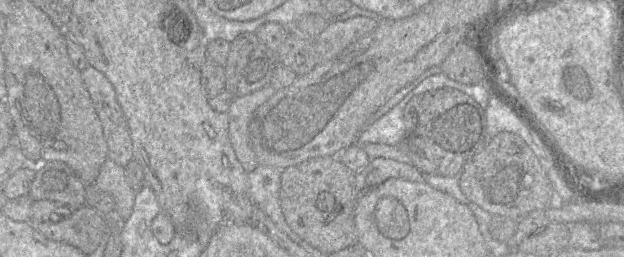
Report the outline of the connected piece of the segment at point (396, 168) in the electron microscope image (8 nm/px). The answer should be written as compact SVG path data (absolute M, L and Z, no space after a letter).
M375 158L354 175L356 199L391 178L424 182L423 174L413 165L386 158Z

